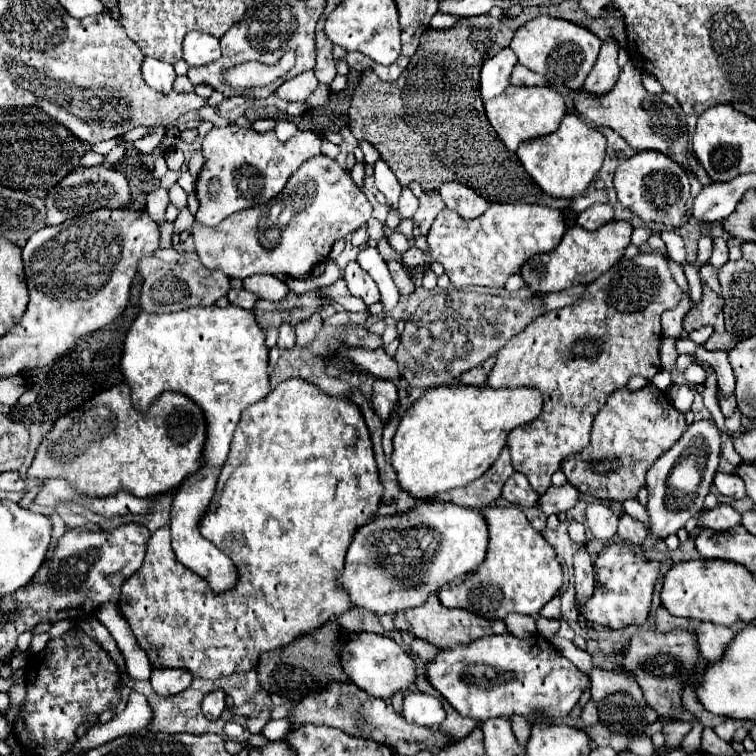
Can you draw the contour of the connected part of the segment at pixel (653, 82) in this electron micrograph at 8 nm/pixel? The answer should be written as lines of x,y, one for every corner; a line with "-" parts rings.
642,71
642,82
645,89
652,94
658,94
663,91
658,80
653,75
650,75
645,71

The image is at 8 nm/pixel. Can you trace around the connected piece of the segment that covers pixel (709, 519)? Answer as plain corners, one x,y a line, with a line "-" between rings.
716,505
712,509
706,509
696,527
698,529
712,529
712,531
728,531
730,527
740,523
740,513
732,509
730,505

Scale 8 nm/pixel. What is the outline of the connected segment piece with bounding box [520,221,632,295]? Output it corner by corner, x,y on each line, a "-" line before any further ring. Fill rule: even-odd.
608,221
596,231
586,231
584,227
574,225
566,231
566,235
562,237
556,249
528,259
524,267
520,267
520,275
536,295
562,291
562,289
574,287
576,283
588,285
596,277
600,277
604,271
608,271
624,255
624,249
630,243
630,235
632,235
630,221

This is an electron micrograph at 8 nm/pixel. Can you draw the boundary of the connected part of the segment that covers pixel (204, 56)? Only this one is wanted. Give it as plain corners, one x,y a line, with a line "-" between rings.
190,31
184,37
184,61
188,65
206,65
220,59
220,41
210,33

